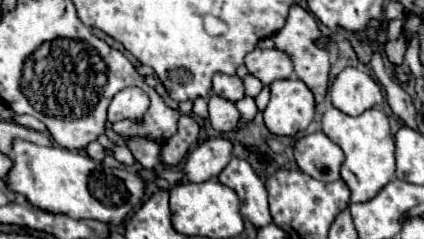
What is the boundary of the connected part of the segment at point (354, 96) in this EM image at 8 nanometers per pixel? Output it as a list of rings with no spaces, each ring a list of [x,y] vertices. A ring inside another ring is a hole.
[[[345,68],[337,74],[331,84],[329,98],[335,108],[349,116],[359,116],[361,112],[383,102],[379,82],[357,68]]]

